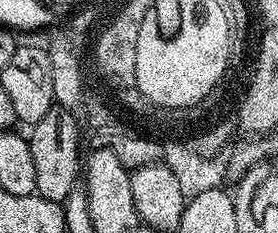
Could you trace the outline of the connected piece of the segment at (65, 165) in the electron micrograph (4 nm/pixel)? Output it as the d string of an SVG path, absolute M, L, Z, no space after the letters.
M57 104L29 131L32 164L36 164L37 197L62 204L79 185L84 170L84 150L82 152L78 147L78 134L80 138L79 115L73 110L63 110Z

